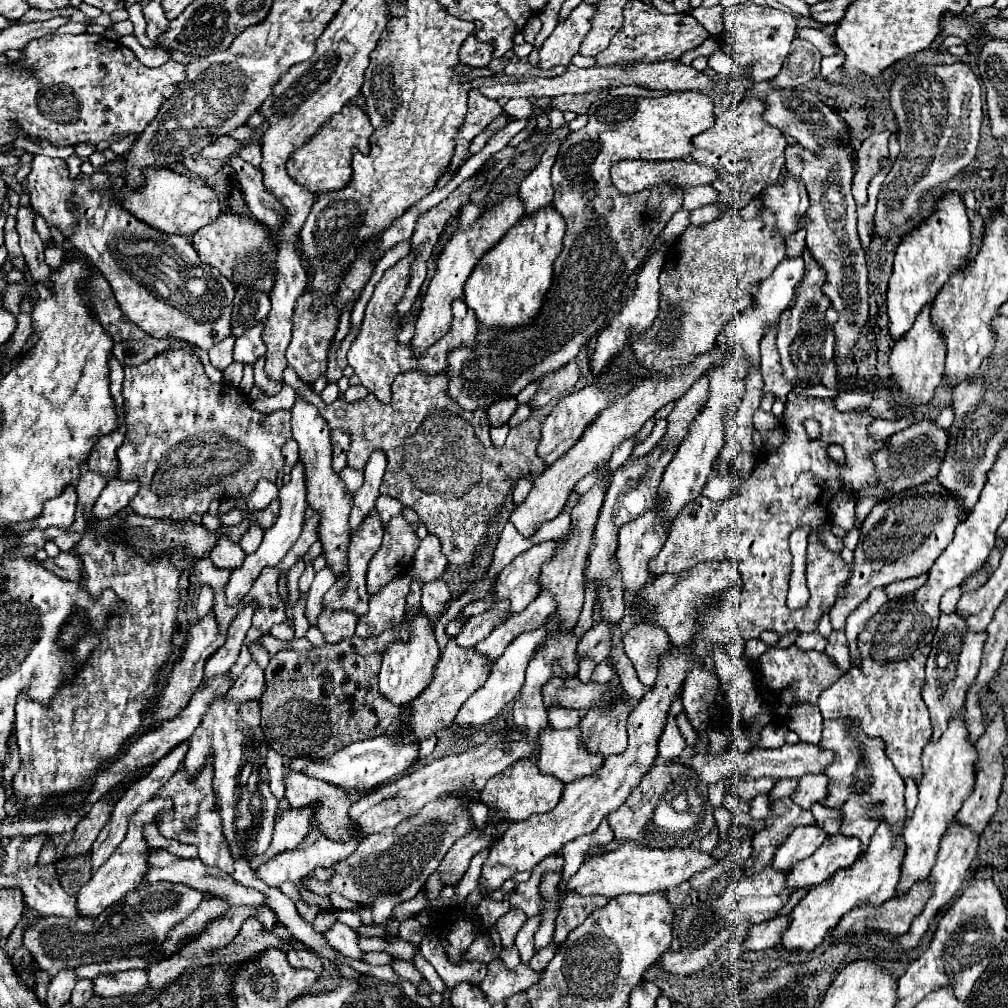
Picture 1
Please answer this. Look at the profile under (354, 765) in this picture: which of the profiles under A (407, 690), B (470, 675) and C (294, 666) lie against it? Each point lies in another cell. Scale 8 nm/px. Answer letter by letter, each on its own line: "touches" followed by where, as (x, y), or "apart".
A: apart
B: touches (412, 734)
C: touches (352, 743)

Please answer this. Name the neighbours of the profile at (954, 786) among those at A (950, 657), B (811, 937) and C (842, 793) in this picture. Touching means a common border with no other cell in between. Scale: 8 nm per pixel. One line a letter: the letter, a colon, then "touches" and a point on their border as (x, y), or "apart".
A: touches (947, 728)
B: touches (901, 863)
C: touches (905, 824)

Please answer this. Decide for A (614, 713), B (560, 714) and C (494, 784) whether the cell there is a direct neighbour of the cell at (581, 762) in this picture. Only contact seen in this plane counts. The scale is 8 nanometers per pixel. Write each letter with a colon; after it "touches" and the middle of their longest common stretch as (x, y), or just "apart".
A: touches (586, 747)
B: touches (564, 728)
C: touches (549, 774)

